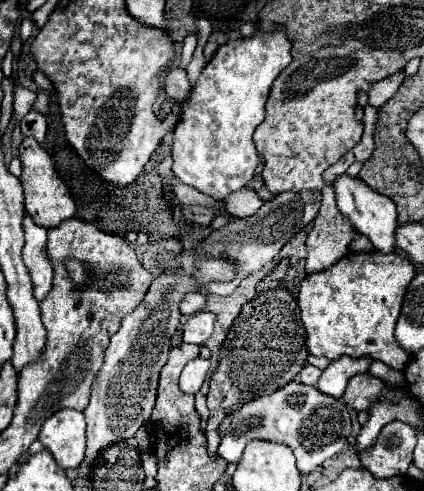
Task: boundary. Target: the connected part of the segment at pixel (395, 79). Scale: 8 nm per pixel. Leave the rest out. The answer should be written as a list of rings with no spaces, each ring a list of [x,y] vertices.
[[[395,73],[389,79],[381,79],[381,81],[373,83],[369,89],[369,105],[373,105],[375,109],[381,109],[387,103],[387,99],[397,93],[403,79],[405,79],[403,73]]]

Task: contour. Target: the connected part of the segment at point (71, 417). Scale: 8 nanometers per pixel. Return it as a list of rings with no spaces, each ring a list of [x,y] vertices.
[[[59,409],[41,427],[39,441],[63,467],[79,467],[85,457],[85,417],[75,409]]]

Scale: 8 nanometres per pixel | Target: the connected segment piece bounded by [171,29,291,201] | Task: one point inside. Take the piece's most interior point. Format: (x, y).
(213, 150)

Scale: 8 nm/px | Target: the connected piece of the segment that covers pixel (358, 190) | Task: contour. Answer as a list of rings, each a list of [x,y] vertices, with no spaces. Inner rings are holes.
[[[339,175],[333,183],[335,187],[335,195],[337,195],[337,205],[339,205],[339,211],[357,227],[359,233],[363,233],[365,237],[369,237],[369,241],[373,243],[373,247],[377,251],[383,251],[383,253],[393,253],[397,249],[395,245],[395,229],[397,229],[397,211],[395,211],[395,203],[373,191],[369,185],[365,185],[361,179],[351,179],[349,175]]]

